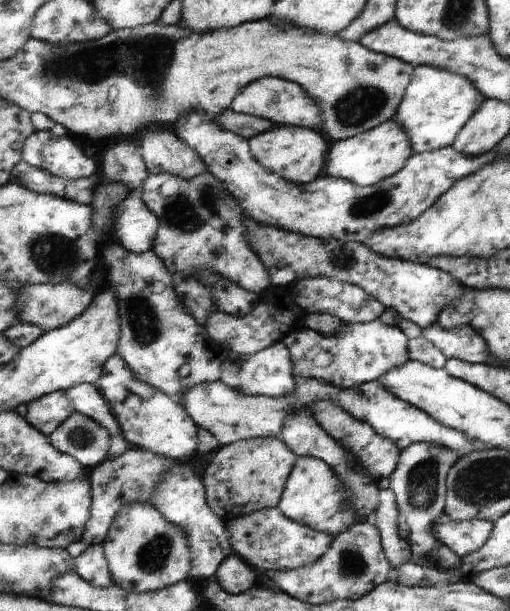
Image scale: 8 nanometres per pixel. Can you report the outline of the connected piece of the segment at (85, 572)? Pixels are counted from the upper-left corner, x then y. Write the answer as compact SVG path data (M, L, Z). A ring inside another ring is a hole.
M90 545L76 557L75 572L81 579L87 580L96 587L111 587L114 585L112 572L107 567L104 547L102 545Z

